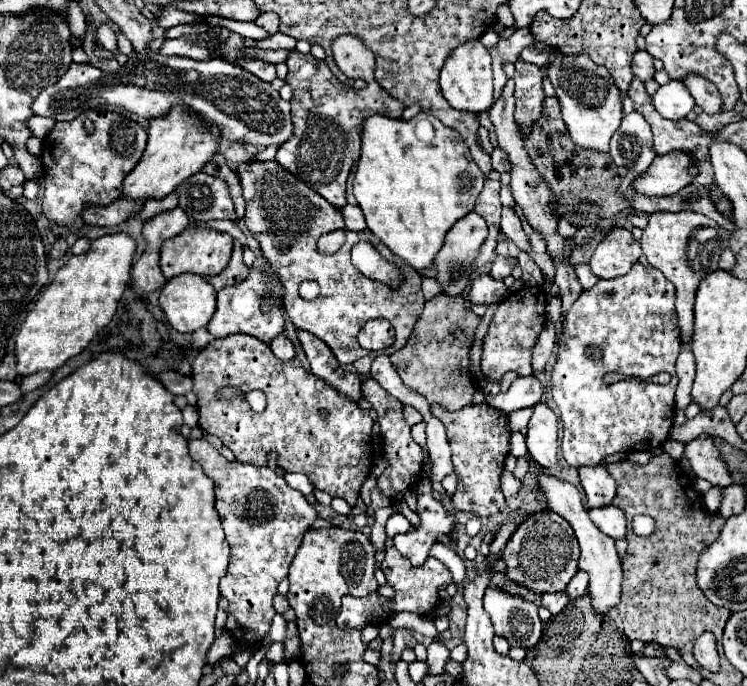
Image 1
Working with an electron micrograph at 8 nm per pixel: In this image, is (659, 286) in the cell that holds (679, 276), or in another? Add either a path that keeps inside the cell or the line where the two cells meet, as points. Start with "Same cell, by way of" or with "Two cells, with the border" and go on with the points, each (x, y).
Two cells, with the border (650, 264), (659, 269), (665, 276), (665, 279), (675, 286), (677, 325), (682, 344)

